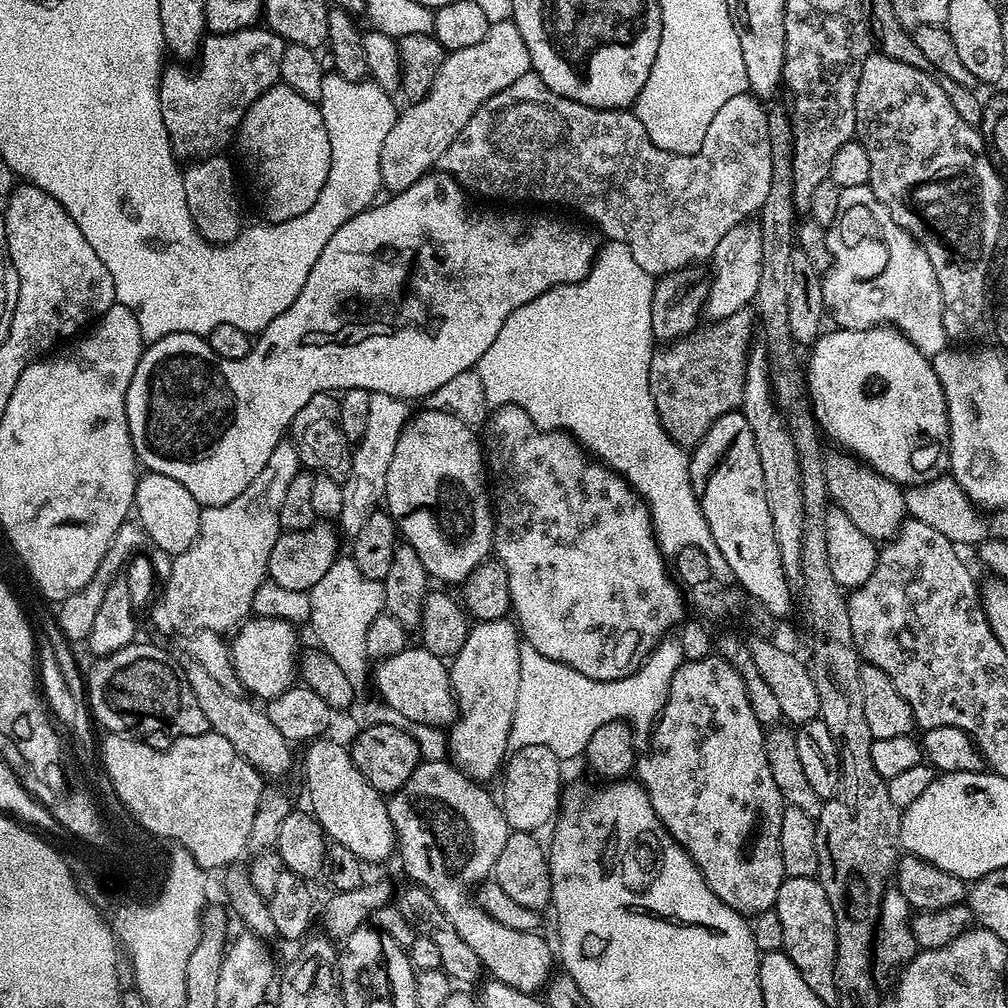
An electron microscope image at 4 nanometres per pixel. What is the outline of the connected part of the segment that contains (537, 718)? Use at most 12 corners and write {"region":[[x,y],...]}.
{"region":[[665,638],[633,676],[586,678],[527,642],[511,743],[583,757],[598,726],[660,715]]}

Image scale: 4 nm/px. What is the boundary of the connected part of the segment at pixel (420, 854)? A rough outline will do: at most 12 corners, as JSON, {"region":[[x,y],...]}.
{"region":[[425,759],[386,800],[398,856],[483,971],[536,994],[540,932],[474,899],[510,831],[497,797]]}

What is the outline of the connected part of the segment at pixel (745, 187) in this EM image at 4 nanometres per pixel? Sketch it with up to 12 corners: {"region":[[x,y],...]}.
{"region":[[529,70],[439,167],[561,204],[654,278],[707,261],[770,194],[765,105],[692,156]]}

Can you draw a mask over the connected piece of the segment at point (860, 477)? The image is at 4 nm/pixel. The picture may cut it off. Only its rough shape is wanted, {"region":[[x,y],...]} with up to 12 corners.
{"region":[[836,450],[831,503],[862,534],[891,540],[908,516],[901,485]]}

